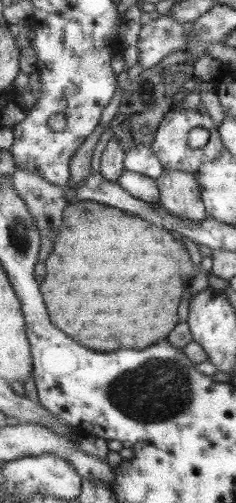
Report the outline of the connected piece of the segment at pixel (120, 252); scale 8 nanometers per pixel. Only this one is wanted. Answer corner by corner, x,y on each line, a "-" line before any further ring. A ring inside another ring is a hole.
77,200
62,209
59,239
55,239
53,251
45,259
45,277
39,289
51,323
67,337
79,339
83,347
91,347
93,351
143,349
167,337
174,329
179,297
194,276
195,269
189,263
187,251
165,228
106,204
-
95,221
101,221
105,229
91,229

